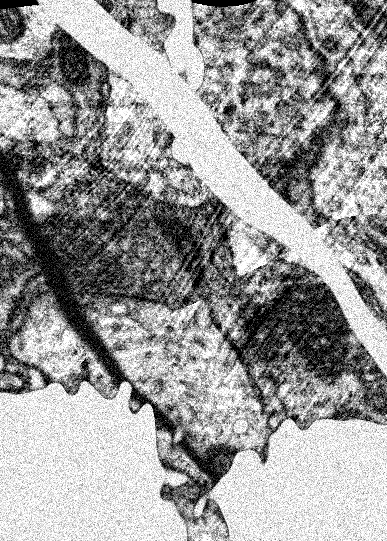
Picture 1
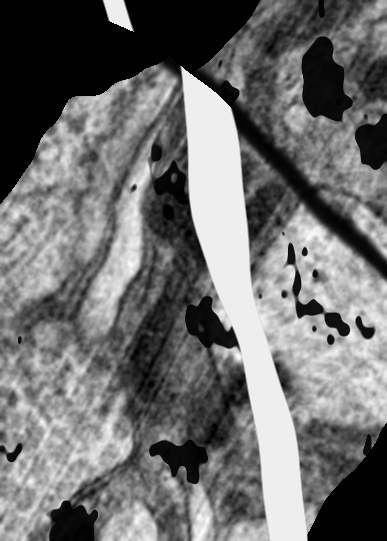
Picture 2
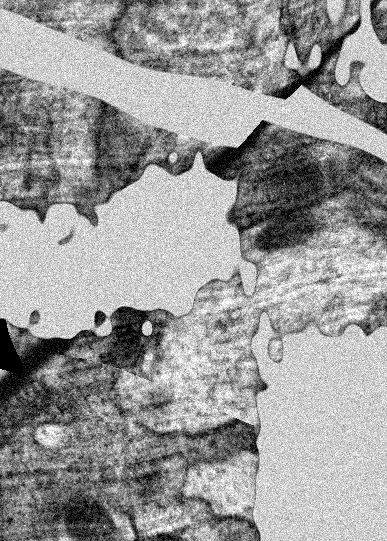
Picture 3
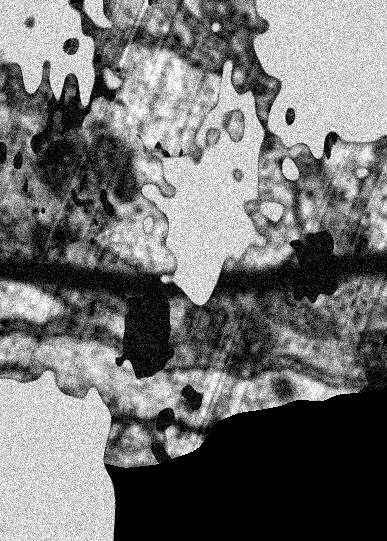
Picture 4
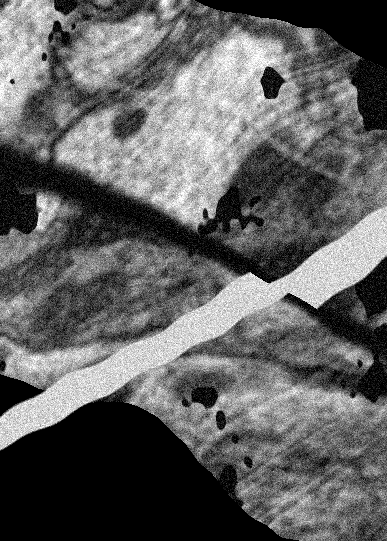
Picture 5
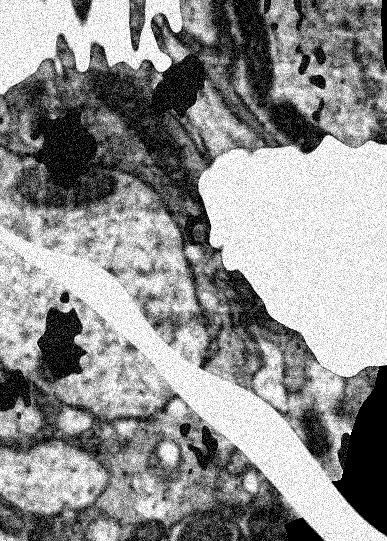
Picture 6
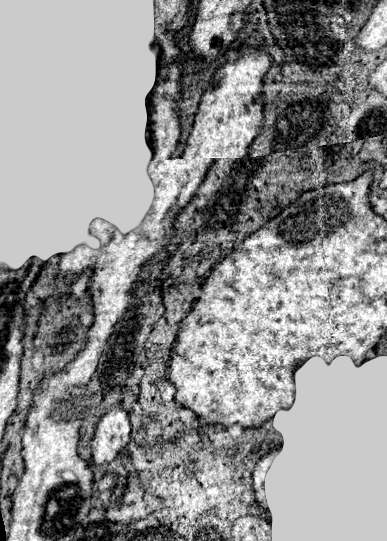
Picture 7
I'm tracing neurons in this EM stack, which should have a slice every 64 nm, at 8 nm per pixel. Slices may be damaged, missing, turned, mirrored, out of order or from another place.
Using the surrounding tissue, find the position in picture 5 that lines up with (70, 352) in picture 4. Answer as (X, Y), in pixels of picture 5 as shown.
(251, 382)

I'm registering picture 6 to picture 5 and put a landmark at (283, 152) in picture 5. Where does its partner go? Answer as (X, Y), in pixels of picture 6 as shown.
(45, 179)

